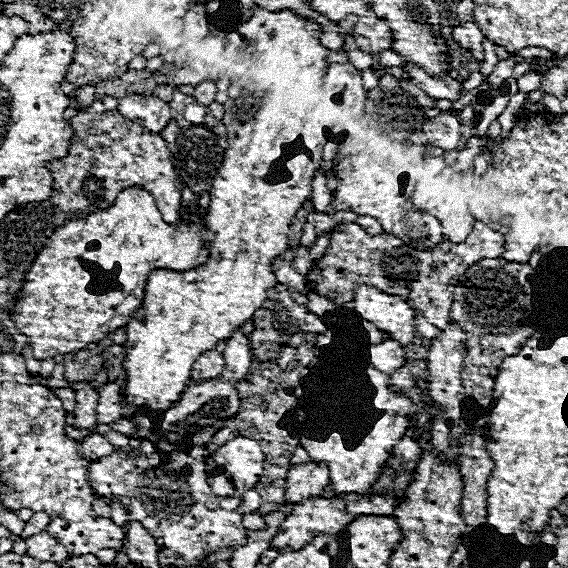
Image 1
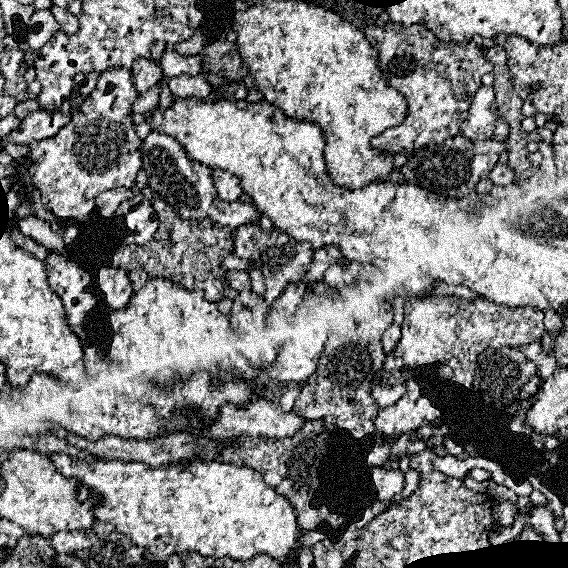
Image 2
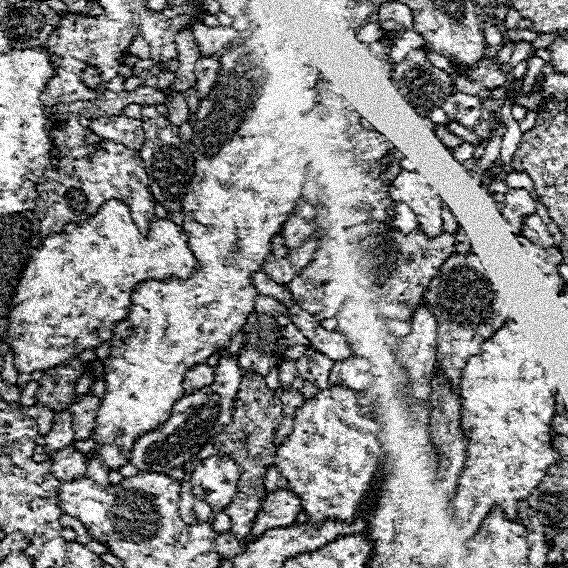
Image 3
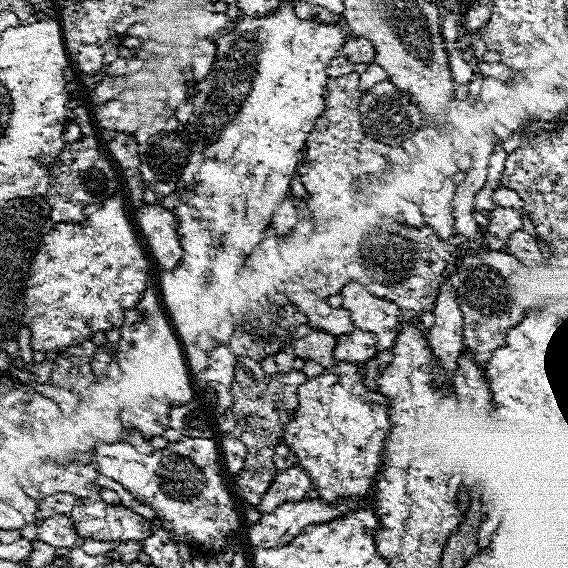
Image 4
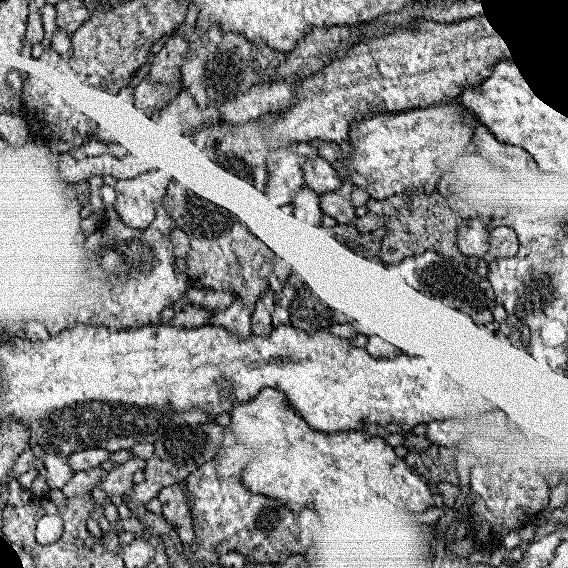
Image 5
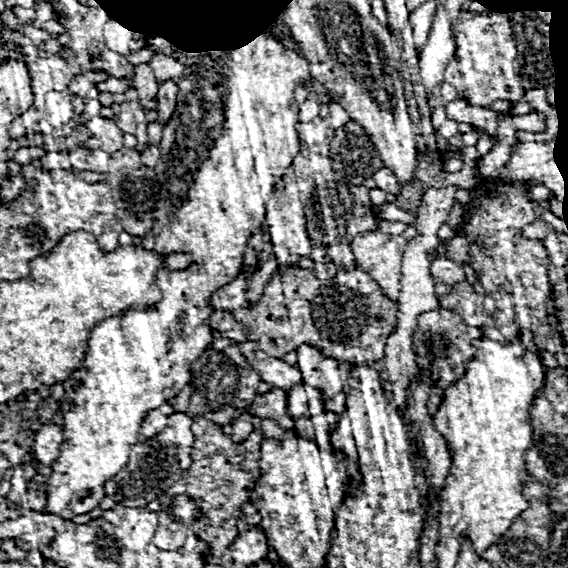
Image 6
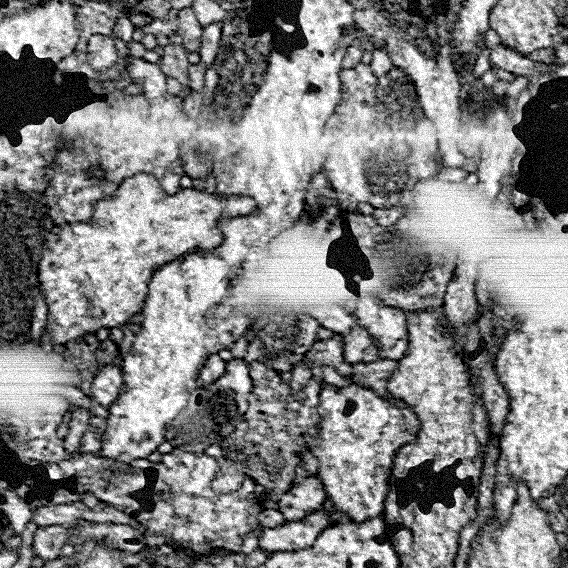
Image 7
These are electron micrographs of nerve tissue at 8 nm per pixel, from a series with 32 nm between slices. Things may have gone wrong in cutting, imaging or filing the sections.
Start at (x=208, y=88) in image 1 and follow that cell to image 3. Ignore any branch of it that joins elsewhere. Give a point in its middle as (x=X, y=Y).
(x=178, y=113)

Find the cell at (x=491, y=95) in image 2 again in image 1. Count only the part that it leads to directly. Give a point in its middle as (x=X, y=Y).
(x=155, y=114)

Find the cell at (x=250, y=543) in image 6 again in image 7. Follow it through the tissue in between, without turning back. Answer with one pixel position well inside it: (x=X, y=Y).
(x=308, y=497)

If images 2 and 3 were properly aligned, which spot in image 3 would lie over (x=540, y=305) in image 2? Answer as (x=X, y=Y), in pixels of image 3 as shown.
(x=313, y=72)

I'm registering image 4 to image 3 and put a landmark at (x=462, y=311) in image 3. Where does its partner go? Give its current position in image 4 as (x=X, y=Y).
(x=485, y=305)

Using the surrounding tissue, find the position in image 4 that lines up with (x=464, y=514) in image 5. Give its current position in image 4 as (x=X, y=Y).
(x=16, y=377)

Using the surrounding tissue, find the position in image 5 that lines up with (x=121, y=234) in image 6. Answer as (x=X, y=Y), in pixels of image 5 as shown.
(x=226, y=446)

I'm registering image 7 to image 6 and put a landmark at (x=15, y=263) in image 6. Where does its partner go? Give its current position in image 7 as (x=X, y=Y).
(x=76, y=206)

